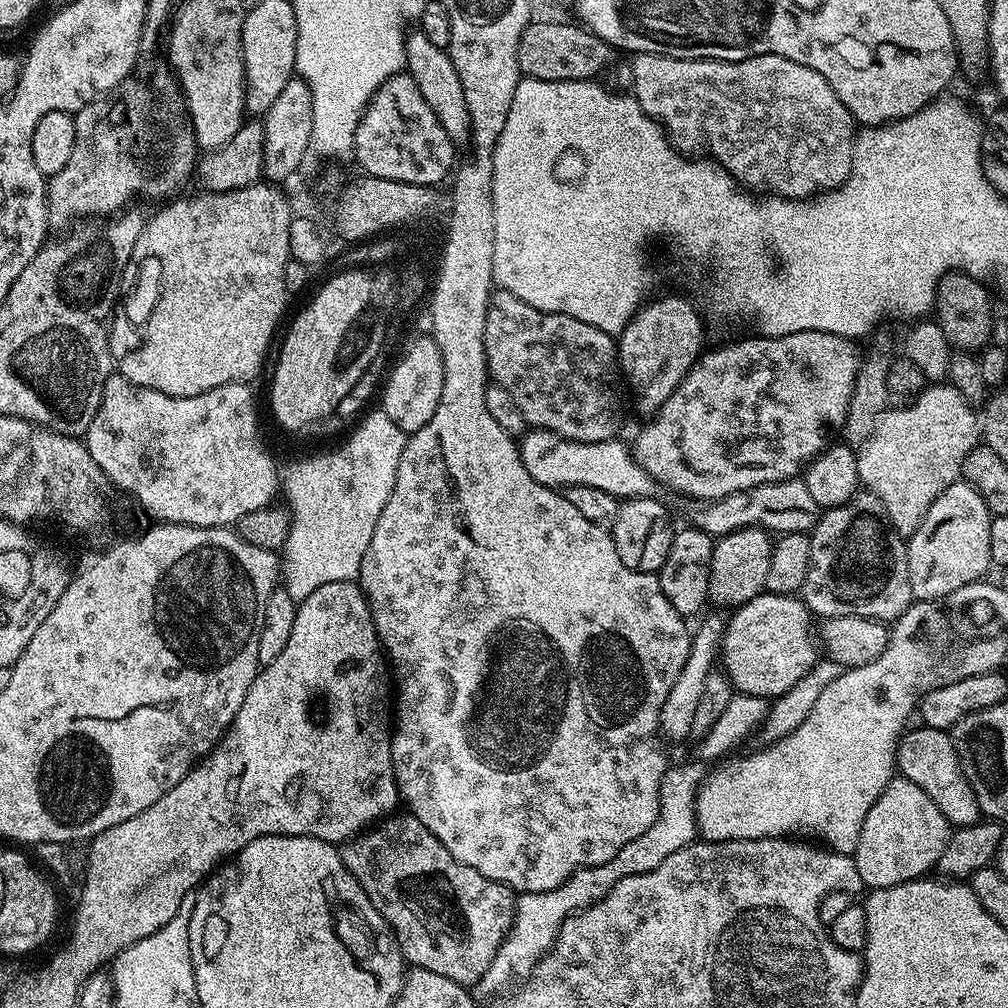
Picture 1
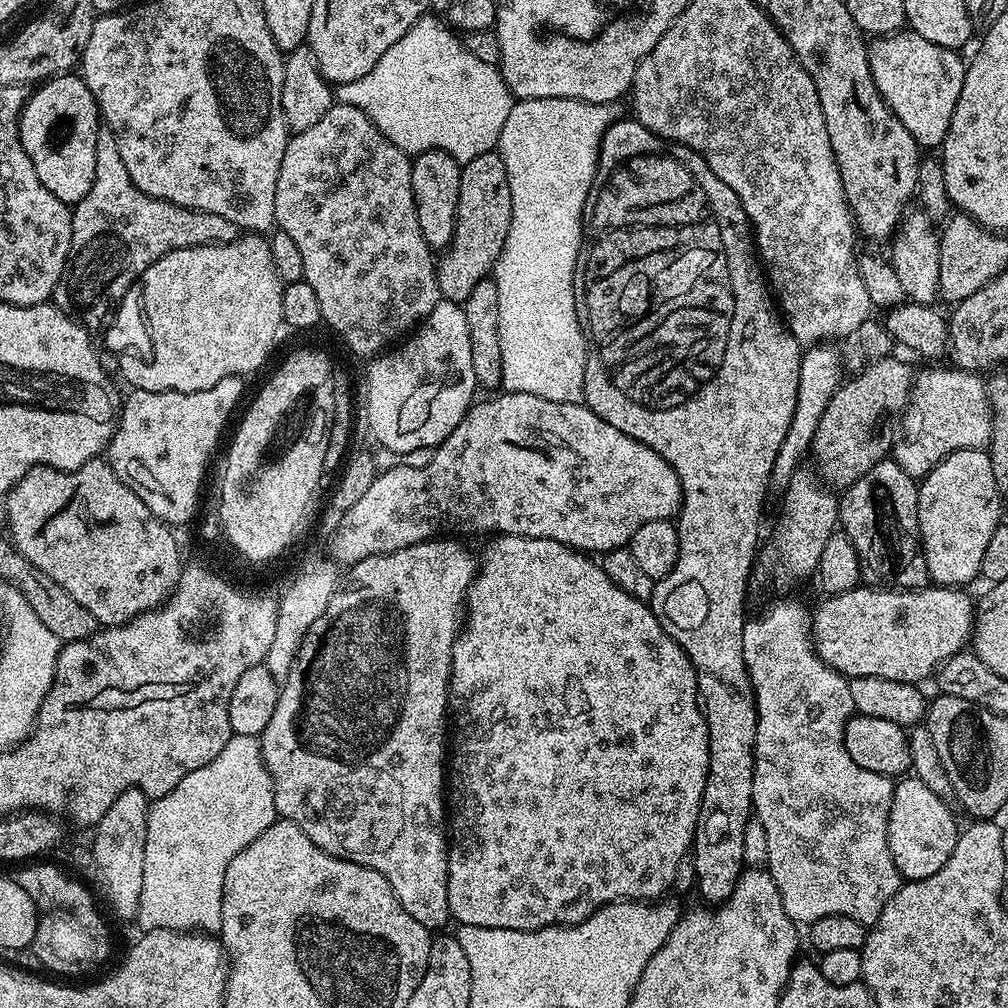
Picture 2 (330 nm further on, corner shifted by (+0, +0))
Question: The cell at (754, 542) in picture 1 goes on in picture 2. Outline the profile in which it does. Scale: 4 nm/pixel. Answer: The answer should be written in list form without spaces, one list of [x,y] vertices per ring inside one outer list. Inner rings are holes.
[[[889,356],[869,361],[868,366],[854,378],[841,383],[839,390],[832,395],[831,402],[823,411],[810,450],[812,458],[815,458],[818,464],[818,466],[816,465],[818,474],[827,485],[838,490],[845,489],[857,481],[862,474],[868,473],[878,462],[887,459],[891,453],[896,429],[903,411],[911,399],[912,386],[916,377],[915,370],[913,371],[908,363],[896,357]]]

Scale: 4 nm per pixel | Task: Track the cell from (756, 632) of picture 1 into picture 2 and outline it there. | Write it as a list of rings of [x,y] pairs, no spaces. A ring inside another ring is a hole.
[[[857,586],[837,596],[824,598],[811,613],[812,642],[816,652],[834,670],[846,677],[877,676],[919,685],[954,654],[965,651],[974,627],[974,600],[959,587],[929,586],[919,590],[889,590]]]

